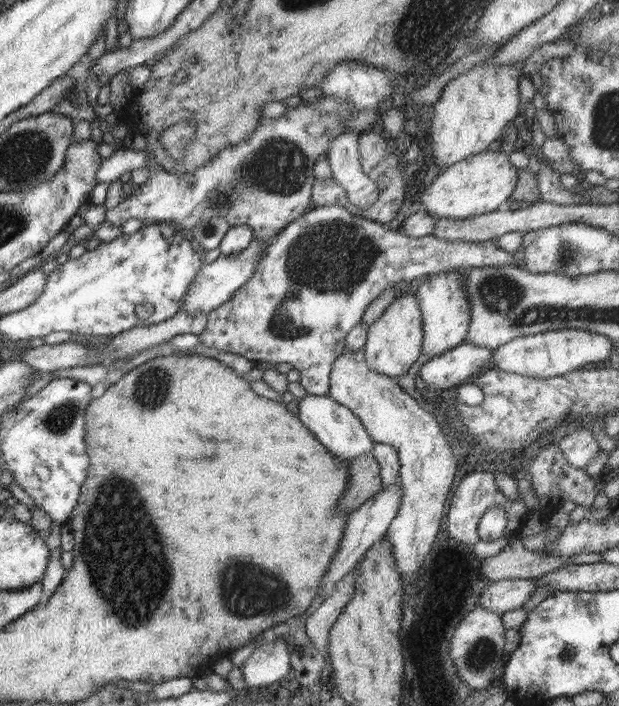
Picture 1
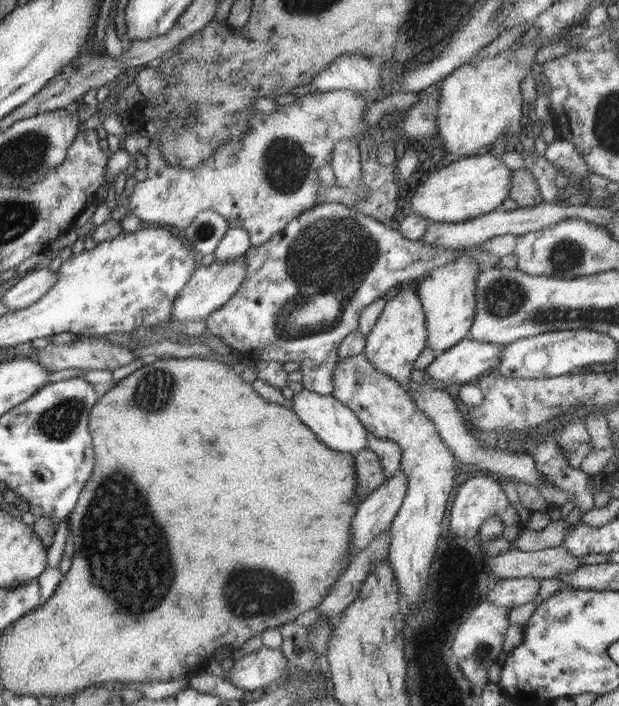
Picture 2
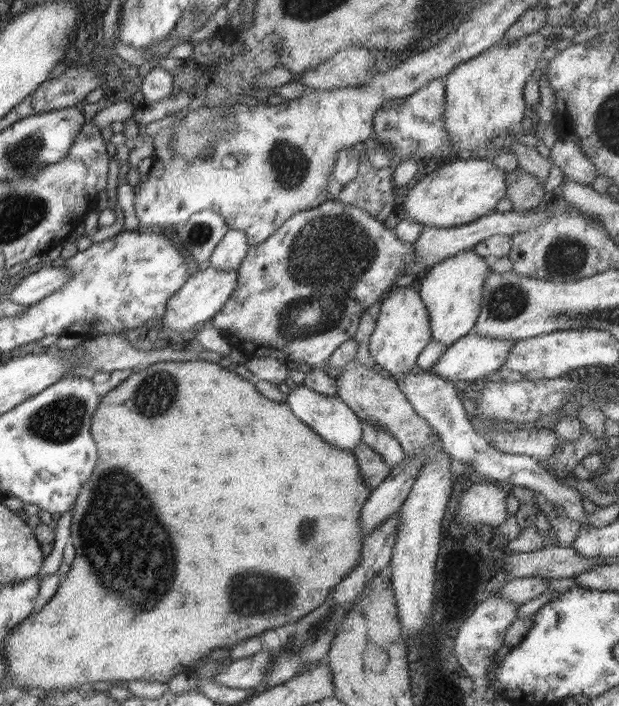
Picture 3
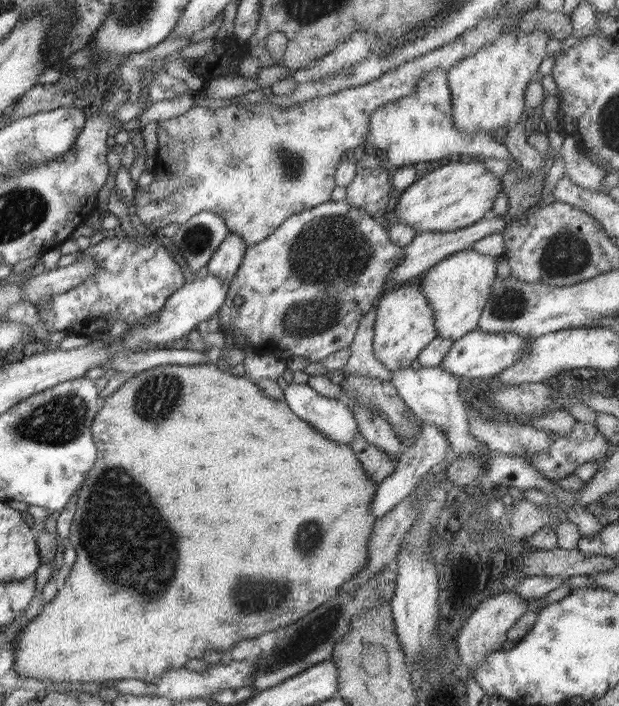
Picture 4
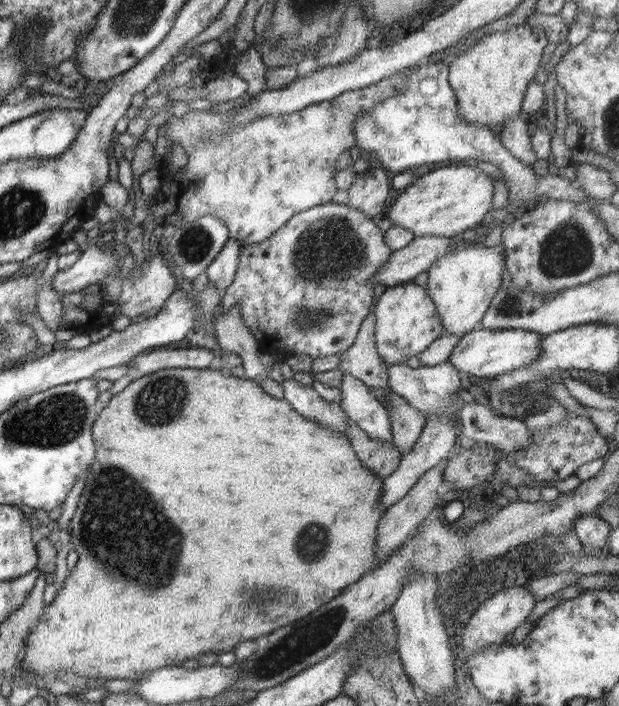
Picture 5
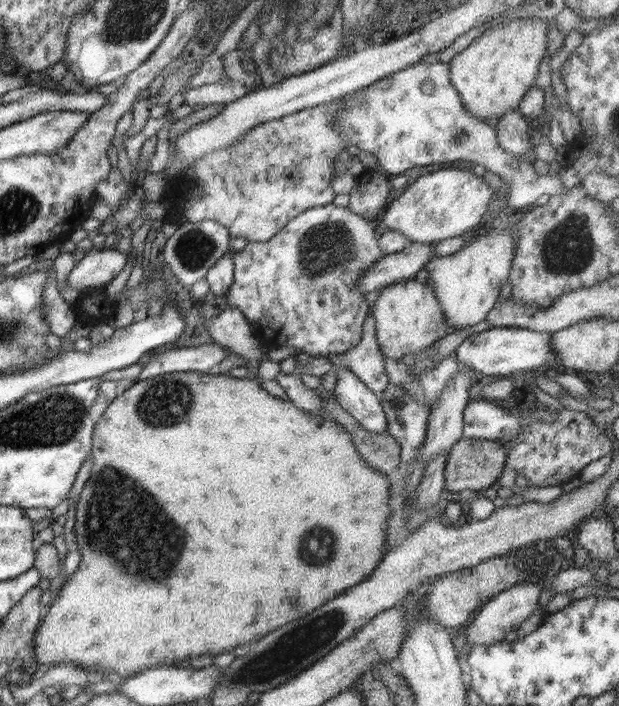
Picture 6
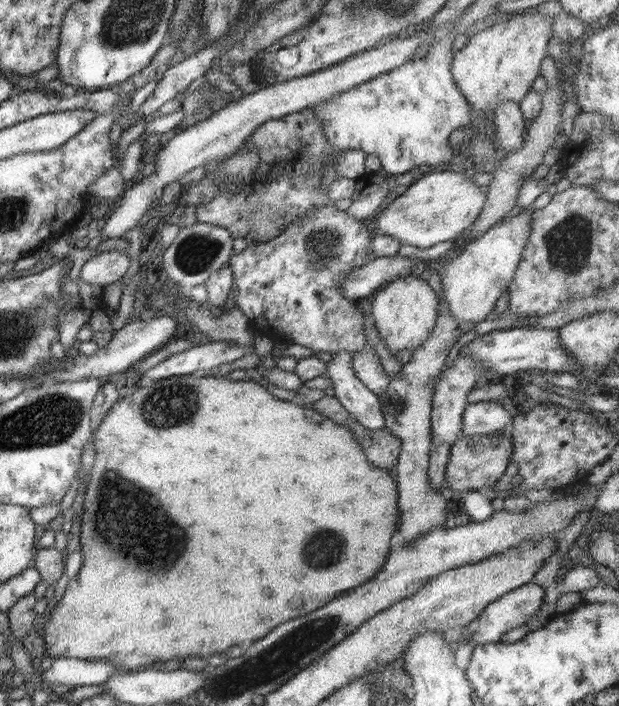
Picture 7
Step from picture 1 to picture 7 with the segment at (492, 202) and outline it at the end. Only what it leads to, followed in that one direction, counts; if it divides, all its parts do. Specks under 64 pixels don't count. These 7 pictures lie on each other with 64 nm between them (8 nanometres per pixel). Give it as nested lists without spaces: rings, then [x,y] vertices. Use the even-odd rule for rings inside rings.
[[[432,172],[418,182],[409,182],[404,194],[376,218],[378,230],[386,236],[400,240],[400,244],[429,249],[441,242],[458,239],[464,230],[470,229],[482,213],[486,196],[472,176],[460,172]]]

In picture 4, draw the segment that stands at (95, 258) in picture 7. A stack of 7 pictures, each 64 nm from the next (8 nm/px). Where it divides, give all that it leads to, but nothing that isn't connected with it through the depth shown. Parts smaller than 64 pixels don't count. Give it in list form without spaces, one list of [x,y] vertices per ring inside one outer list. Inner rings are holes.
[[[85,256],[65,267],[56,267],[45,270],[34,278],[25,281],[23,286],[23,300],[36,305],[45,296],[63,293],[81,283],[95,271],[95,260]]]

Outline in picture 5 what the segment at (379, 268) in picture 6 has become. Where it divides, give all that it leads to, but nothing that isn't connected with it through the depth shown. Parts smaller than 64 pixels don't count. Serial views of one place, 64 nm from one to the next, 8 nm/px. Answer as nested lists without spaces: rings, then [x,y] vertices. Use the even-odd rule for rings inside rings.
[[[415,237],[406,248],[392,253],[390,260],[375,276],[375,283],[383,289],[413,281],[418,274],[428,270],[438,258],[453,251],[450,245],[452,245],[452,237]]]

